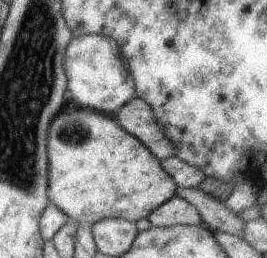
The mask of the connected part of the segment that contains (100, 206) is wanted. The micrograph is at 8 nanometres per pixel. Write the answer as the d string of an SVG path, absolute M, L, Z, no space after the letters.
M66 108L56 114L48 126L46 142L48 162L48 201L69 219L92 225L102 218L123 219L135 223L175 195L177 185L161 164L134 136L127 134L109 116L92 110Z

